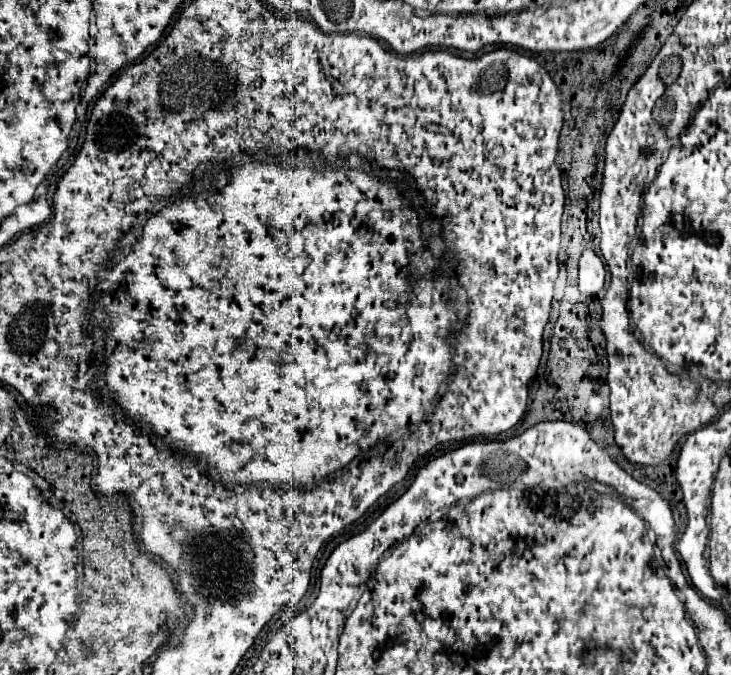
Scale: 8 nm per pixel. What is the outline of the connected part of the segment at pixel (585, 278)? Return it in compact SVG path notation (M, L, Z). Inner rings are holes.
M586 249L580 257L580 291L588 297L598 295L604 287L604 275L602 259L592 249Z

